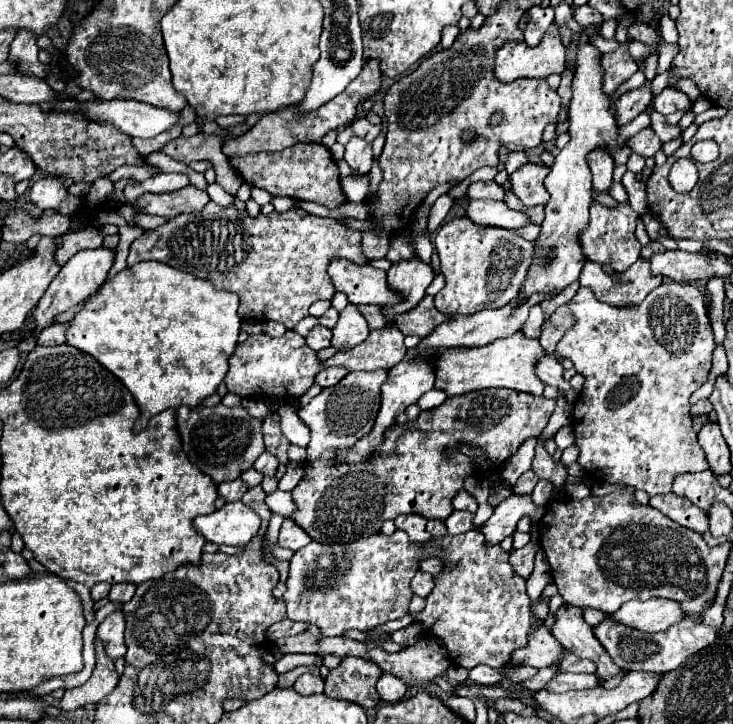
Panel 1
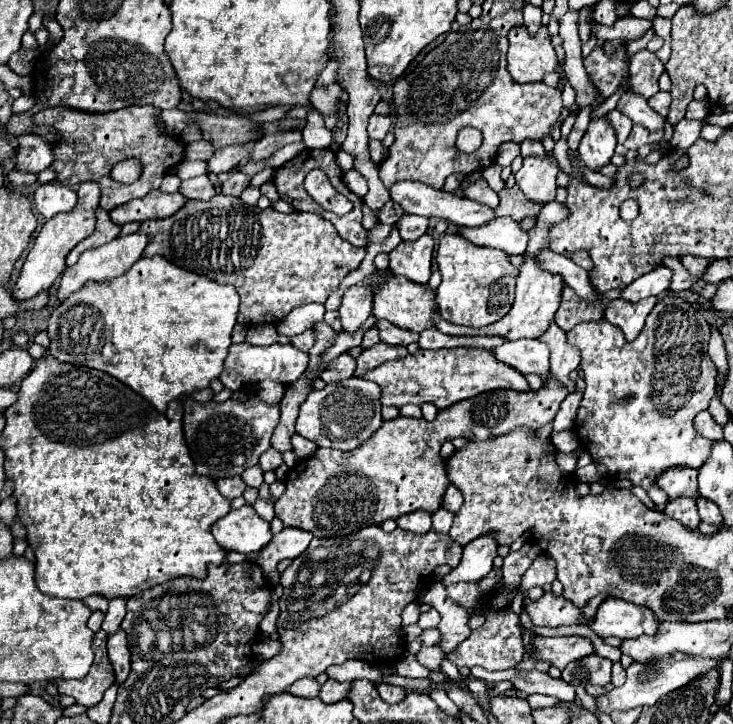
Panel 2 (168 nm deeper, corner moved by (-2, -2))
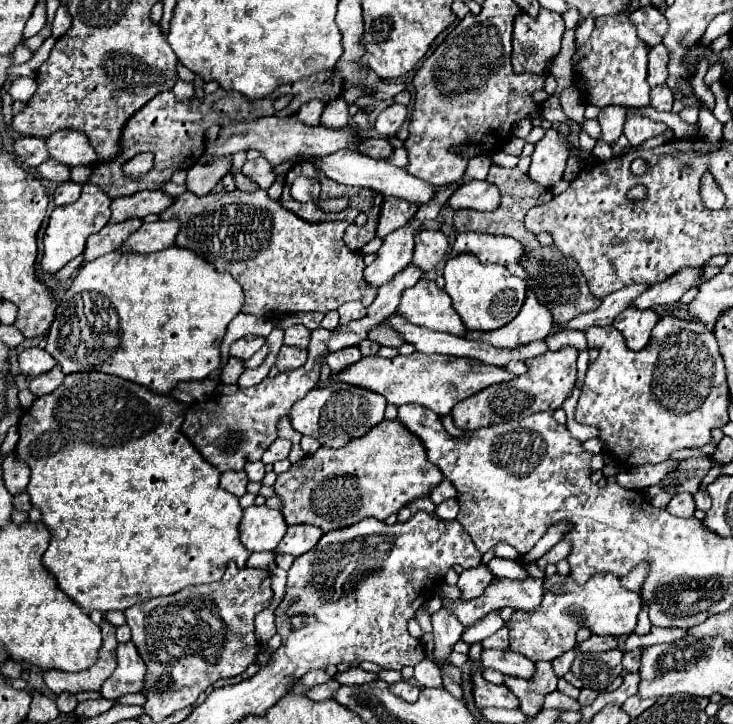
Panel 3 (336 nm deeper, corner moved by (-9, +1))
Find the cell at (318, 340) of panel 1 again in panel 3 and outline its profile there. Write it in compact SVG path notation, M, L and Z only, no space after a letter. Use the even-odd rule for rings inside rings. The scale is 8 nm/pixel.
M292 325L284 331L284 345L292 347L308 347L310 329L306 325Z

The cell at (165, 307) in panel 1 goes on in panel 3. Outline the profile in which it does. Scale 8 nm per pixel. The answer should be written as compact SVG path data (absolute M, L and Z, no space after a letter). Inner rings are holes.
M168 247L162 249L158 253L148 253L148 255L138 255L138 253L108 253L102 255L86 265L82 265L82 269L78 271L76 279L72 281L72 285L68 287L68 291L64 293L58 309L56 309L56 317L48 329L48 345L46 351L58 361L58 365L62 367L64 373L74 373L74 371L102 371L102 373L110 373L116 377L124 377L128 381L140 383L144 387L148 387L150 391L156 391L160 395L168 395L180 381L202 381L206 379L212 371L216 371L222 365L220 359L220 343L224 339L224 333L228 329L228 323L242 311L244 305L244 291L242 287L232 279L232 275L226 273L218 273L210 263L206 263L204 259L200 259L196 253L188 251L188 249L180 249L180 247Z

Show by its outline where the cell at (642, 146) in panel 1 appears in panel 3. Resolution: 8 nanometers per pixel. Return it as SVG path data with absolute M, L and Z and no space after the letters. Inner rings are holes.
M638 113L634 115L628 115L626 119L626 125L624 125L624 135L628 137L630 145L636 147L640 145L642 141L650 139L650 137L656 137L656 135L662 135L668 127L664 123L656 123L656 121L650 121Z

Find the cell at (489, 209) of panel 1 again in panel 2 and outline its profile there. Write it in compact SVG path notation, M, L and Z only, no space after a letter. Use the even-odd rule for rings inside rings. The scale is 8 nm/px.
M403 180L403 182L395 182L393 188L389 188L391 192L391 200L395 200L397 204L401 204L401 208L407 214L417 214L417 216L425 216L425 218L443 218L449 220L457 226L483 226L485 222L493 220L493 210L487 206L481 206L479 202L467 200L463 196L445 192L445 190L435 190L431 186L425 186L421 182L411 182L411 180Z

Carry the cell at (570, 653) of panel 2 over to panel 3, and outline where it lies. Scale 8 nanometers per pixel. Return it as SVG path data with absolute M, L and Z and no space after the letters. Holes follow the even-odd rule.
M592 635L586 641L578 643L578 651L610 651L616 649L618 643L614 637L600 637L600 635Z

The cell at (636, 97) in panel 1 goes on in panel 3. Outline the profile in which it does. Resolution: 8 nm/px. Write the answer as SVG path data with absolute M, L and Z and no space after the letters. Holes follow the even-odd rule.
M660 43L650 49L648 55L648 83L650 87L664 85L668 79L668 49Z

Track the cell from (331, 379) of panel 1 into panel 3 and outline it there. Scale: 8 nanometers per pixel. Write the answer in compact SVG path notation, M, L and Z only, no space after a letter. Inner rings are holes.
M346 347L346 349L340 349L332 355L328 355L328 367L330 367L332 375L338 375L346 367L350 367L352 363L358 363L360 359L362 359L362 353L358 347Z

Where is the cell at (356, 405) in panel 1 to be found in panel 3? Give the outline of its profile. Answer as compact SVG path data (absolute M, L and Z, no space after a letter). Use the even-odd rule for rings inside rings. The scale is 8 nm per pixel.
M334 383L328 387L314 387L304 399L296 401L290 411L290 421L296 431L302 435L314 437L326 447L344 447L352 439L366 435L374 425L384 419L386 399L374 395L364 387L356 387L350 383Z

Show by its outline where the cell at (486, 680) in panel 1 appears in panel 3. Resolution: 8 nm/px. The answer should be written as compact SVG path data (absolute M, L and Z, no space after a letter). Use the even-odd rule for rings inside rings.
M574 649L568 651L568 653L564 653L564 655L560 655L560 657L556 657L556 659L552 661L552 669L554 669L556 677L564 677L564 675L570 671L572 661L574 661Z

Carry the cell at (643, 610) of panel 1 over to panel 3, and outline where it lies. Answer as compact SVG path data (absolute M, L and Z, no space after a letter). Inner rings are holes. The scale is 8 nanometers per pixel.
M552 575L544 579L544 601L542 605L528 613L516 611L512 619L506 623L510 629L510 649L522 653L530 661L552 661L562 653L574 649L576 631L580 627L590 627L594 635L630 635L638 623L638 615L642 611L640 593L632 593L622 589L620 579L614 575L596 575L584 587L576 585L574 579Z

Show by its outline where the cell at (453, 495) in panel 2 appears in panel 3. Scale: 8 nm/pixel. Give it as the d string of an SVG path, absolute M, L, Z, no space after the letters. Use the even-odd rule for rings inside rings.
M444 479L444 481L442 481L438 487L434 487L432 493L430 493L430 499L434 501L434 505L440 505L442 501L452 499L452 497L456 497L456 487L452 487L452 483L450 483L448 479Z

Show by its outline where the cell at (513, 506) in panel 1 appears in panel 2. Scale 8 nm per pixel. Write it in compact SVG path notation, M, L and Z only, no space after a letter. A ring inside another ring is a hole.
M489 534L485 538L475 538L469 542L469 546L465 546L461 564L441 579L442 584L447 586L458 582L479 582L491 572L497 548L499 546L495 538L489 538Z

